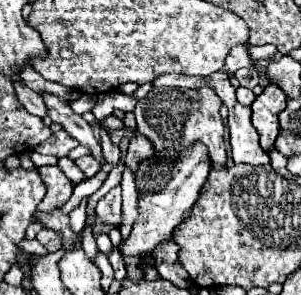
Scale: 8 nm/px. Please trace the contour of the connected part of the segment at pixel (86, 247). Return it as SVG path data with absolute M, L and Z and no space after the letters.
M89 221L85 223L85 229L81 231L81 235L83 235L83 239L81 239L83 251L85 251L91 259L95 259L95 255L99 253L99 249L97 249L97 243L95 243L95 237L93 237L93 229L91 229Z

